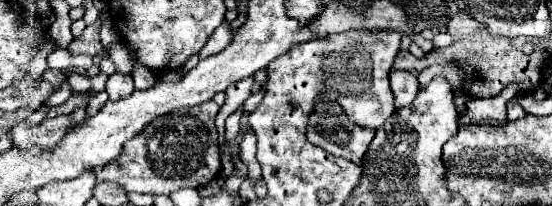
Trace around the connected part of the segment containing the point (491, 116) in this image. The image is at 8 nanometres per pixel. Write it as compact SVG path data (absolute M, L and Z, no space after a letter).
M512 83L512 87L506 87L498 97L492 99L470 99L466 103L468 113L466 117L460 119L460 123L478 123L478 121L494 121L494 123L504 123L506 121L506 113L504 113L504 105L510 99L520 97L522 91L520 87L516 87L516 83Z

